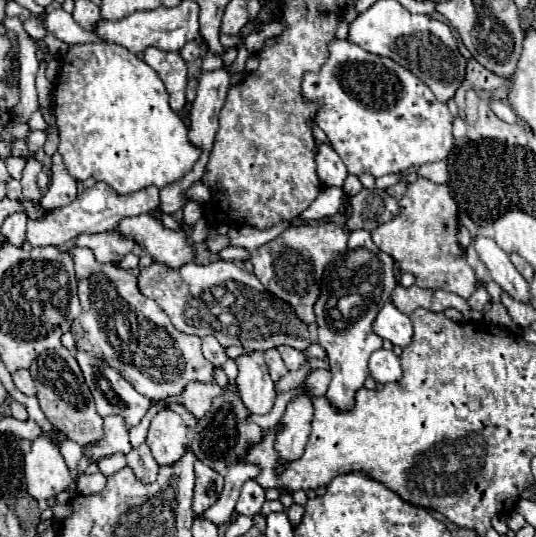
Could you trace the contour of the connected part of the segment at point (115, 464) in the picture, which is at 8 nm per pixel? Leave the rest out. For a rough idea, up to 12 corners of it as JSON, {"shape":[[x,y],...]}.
{"shape":[[114,454],[98,462],[106,476],[126,466],[124,454]]}

